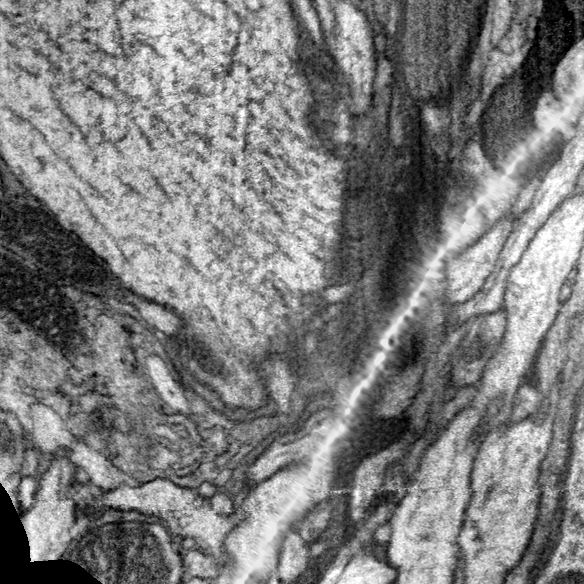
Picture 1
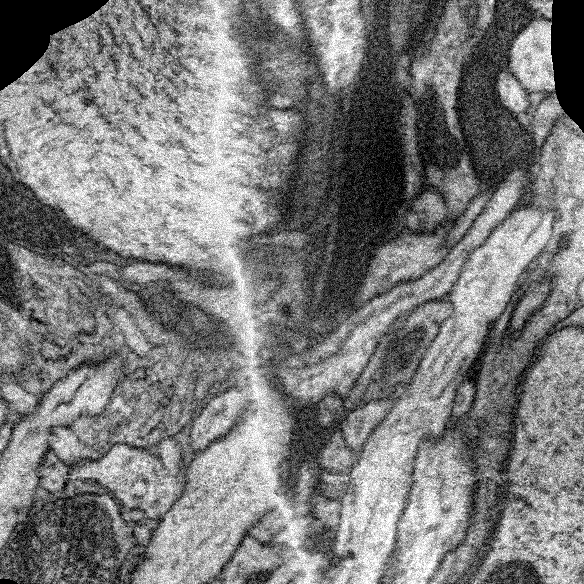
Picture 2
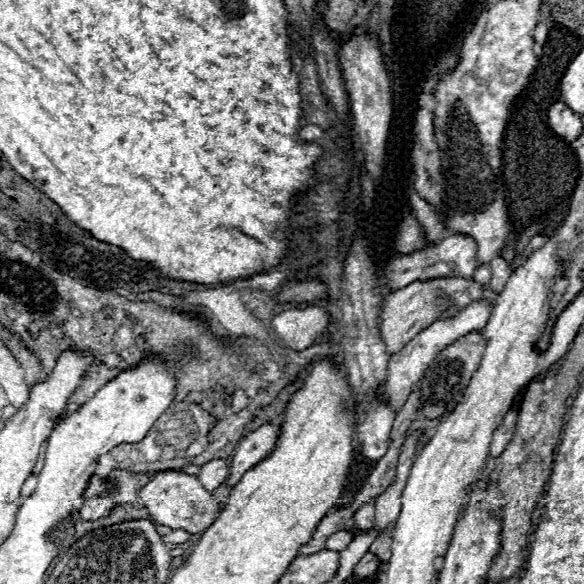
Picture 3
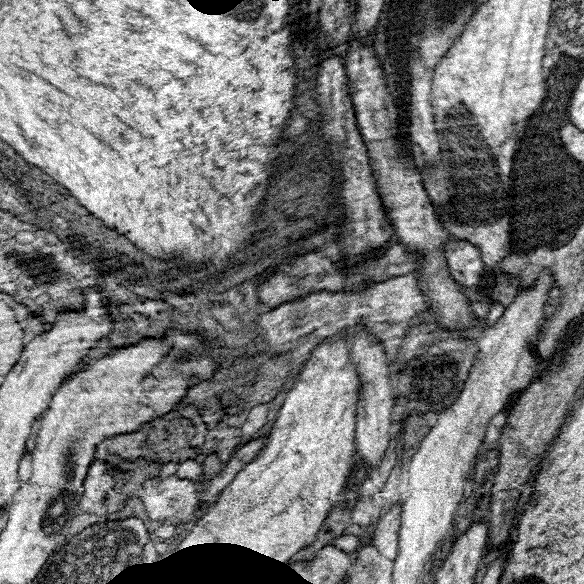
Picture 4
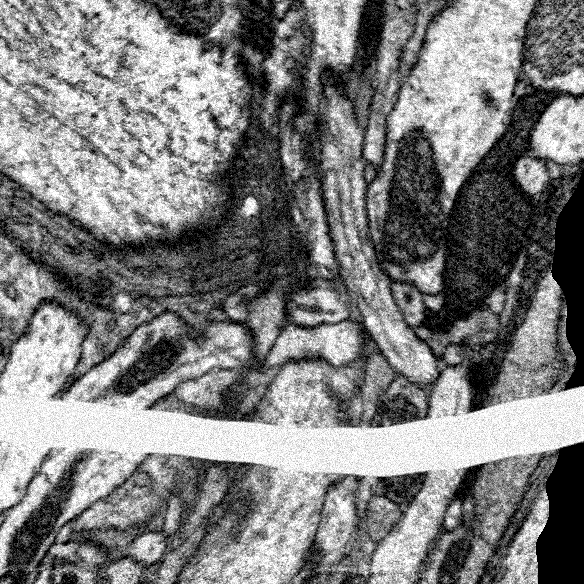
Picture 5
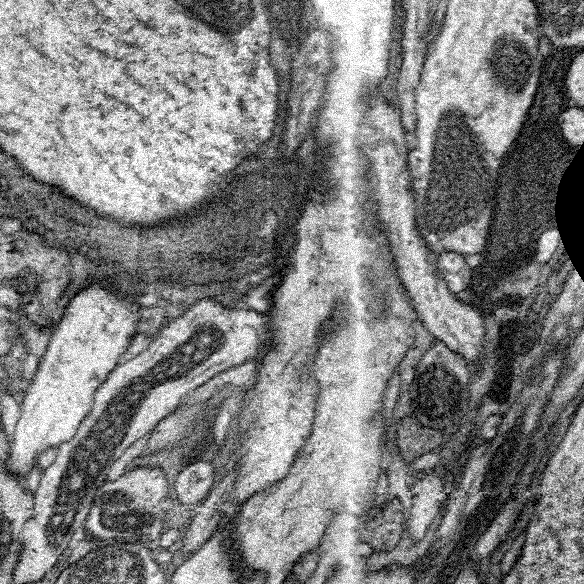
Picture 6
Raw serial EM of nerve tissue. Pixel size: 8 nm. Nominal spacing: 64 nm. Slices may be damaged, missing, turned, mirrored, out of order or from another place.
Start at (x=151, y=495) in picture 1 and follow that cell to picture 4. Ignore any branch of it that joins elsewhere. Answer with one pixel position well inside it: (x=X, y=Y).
(x=166, y=498)

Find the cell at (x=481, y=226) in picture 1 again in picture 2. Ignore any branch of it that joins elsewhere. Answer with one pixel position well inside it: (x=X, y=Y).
(x=429, y=211)

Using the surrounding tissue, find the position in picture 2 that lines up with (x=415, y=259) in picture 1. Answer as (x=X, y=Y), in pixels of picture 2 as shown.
(x=386, y=202)

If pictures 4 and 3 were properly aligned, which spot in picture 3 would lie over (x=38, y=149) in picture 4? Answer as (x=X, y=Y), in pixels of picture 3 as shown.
(x=33, y=158)

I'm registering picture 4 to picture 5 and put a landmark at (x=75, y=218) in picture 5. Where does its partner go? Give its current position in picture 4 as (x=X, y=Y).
(x=111, y=212)

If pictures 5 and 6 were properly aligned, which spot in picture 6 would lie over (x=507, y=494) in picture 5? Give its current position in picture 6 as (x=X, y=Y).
(x=553, y=396)

